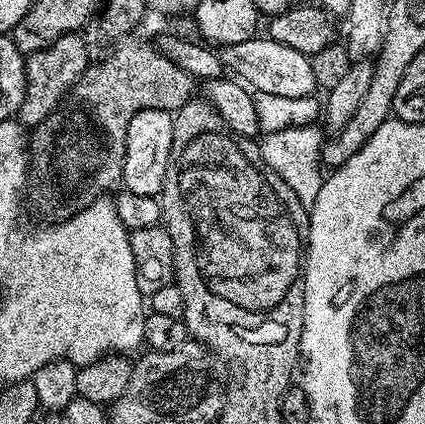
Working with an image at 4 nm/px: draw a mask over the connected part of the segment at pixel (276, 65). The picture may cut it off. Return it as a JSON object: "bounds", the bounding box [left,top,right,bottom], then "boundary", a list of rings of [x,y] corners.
{"bounds":[219,36,318,98],"boundary":[[[255,36],[251,40],[243,40],[243,44],[220,47],[219,53],[221,63],[226,66],[226,69],[256,93],[271,92],[272,95],[276,96],[307,98],[318,89],[315,72],[311,72],[310,55],[303,52],[295,52],[295,48],[287,48],[287,44],[279,44],[267,36]]]}

